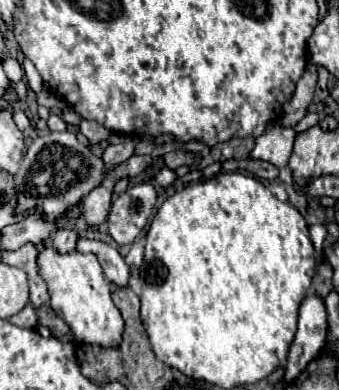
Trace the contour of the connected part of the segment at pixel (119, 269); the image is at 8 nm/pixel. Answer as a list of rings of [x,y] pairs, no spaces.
[[[80,238],[78,244],[76,244],[76,250],[78,252],[92,252],[96,254],[102,270],[104,270],[104,276],[106,280],[118,284],[118,286],[128,286],[128,276],[130,276],[130,270],[124,262],[124,258],[120,256],[120,252],[100,240],[88,240],[88,238]]]

